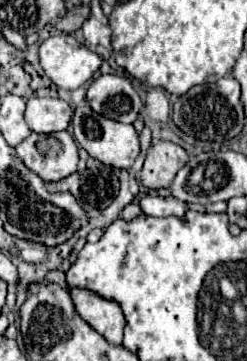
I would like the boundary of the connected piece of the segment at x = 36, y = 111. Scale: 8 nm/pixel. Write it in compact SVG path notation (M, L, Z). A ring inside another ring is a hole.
M30 98L26 102L26 122L32 132L54 134L66 130L72 114L72 106L60 98Z

